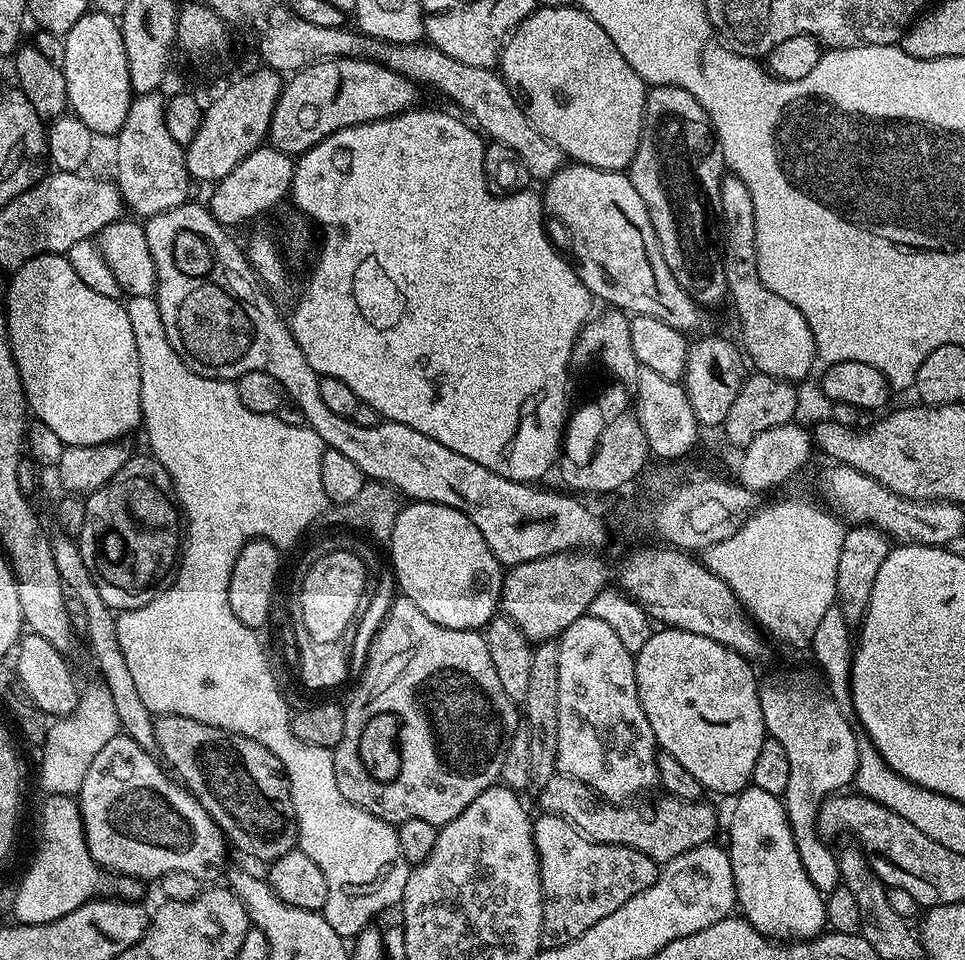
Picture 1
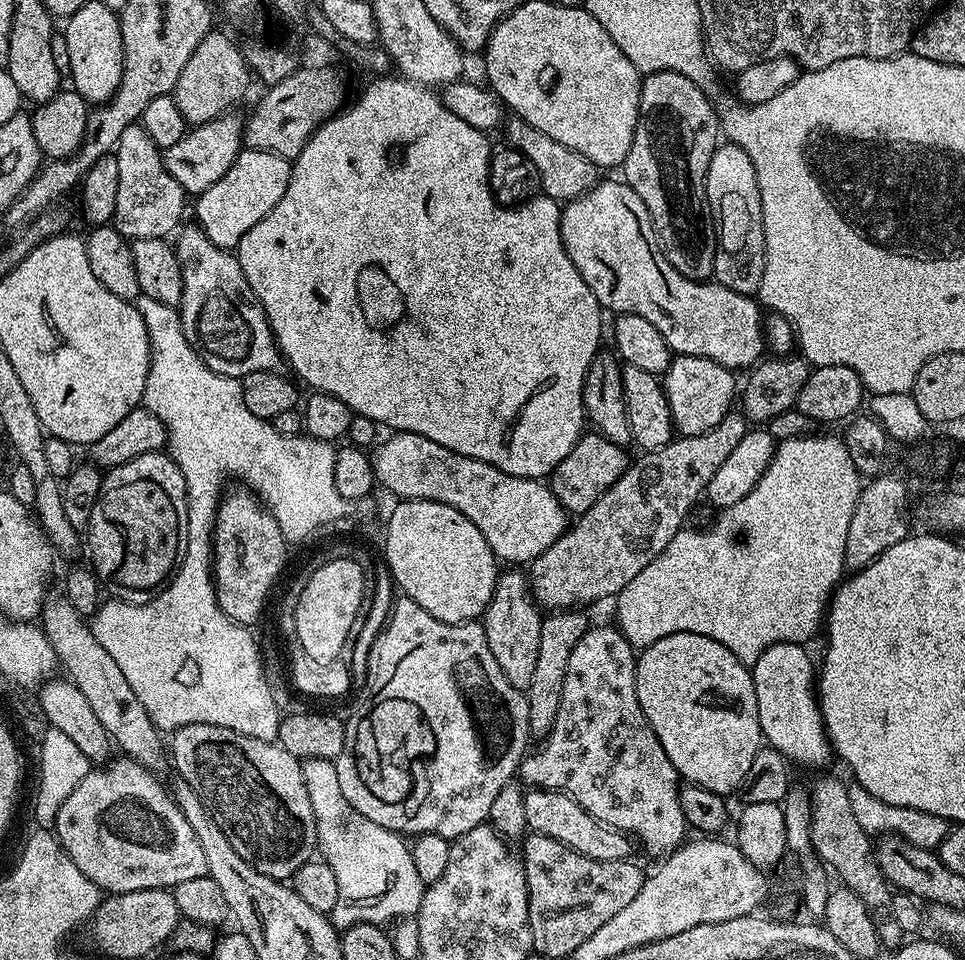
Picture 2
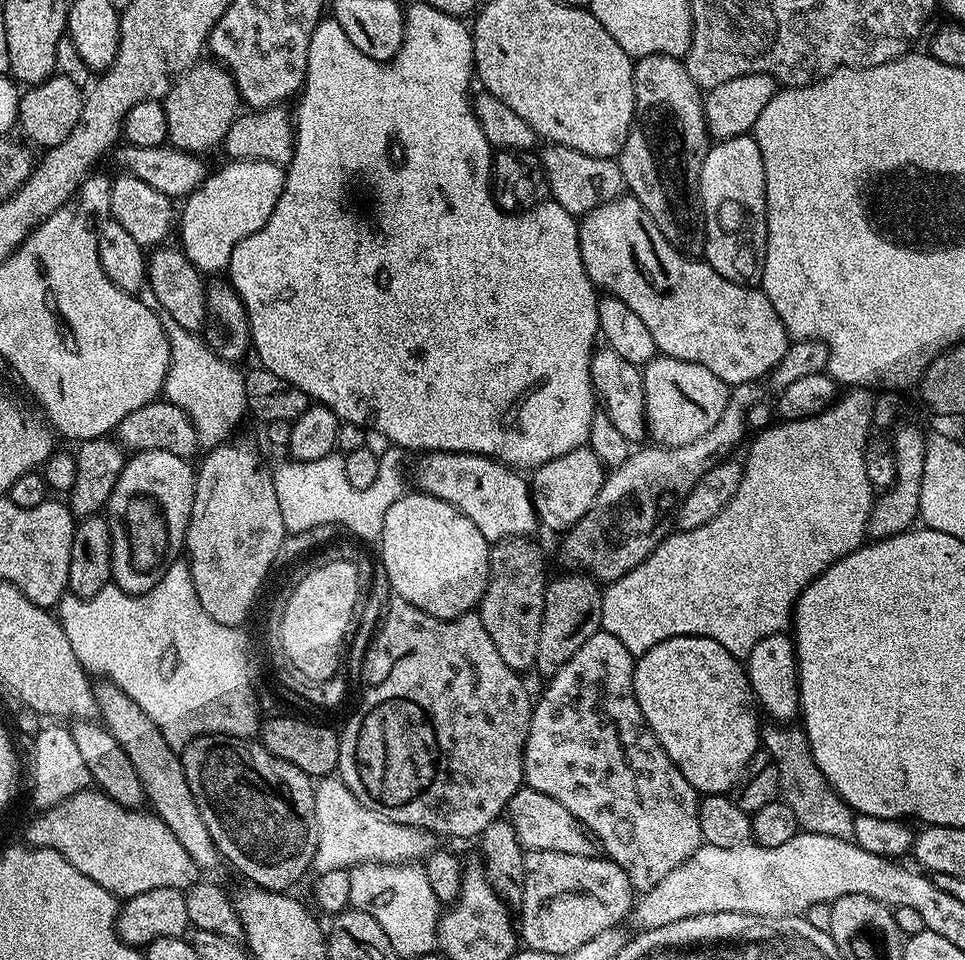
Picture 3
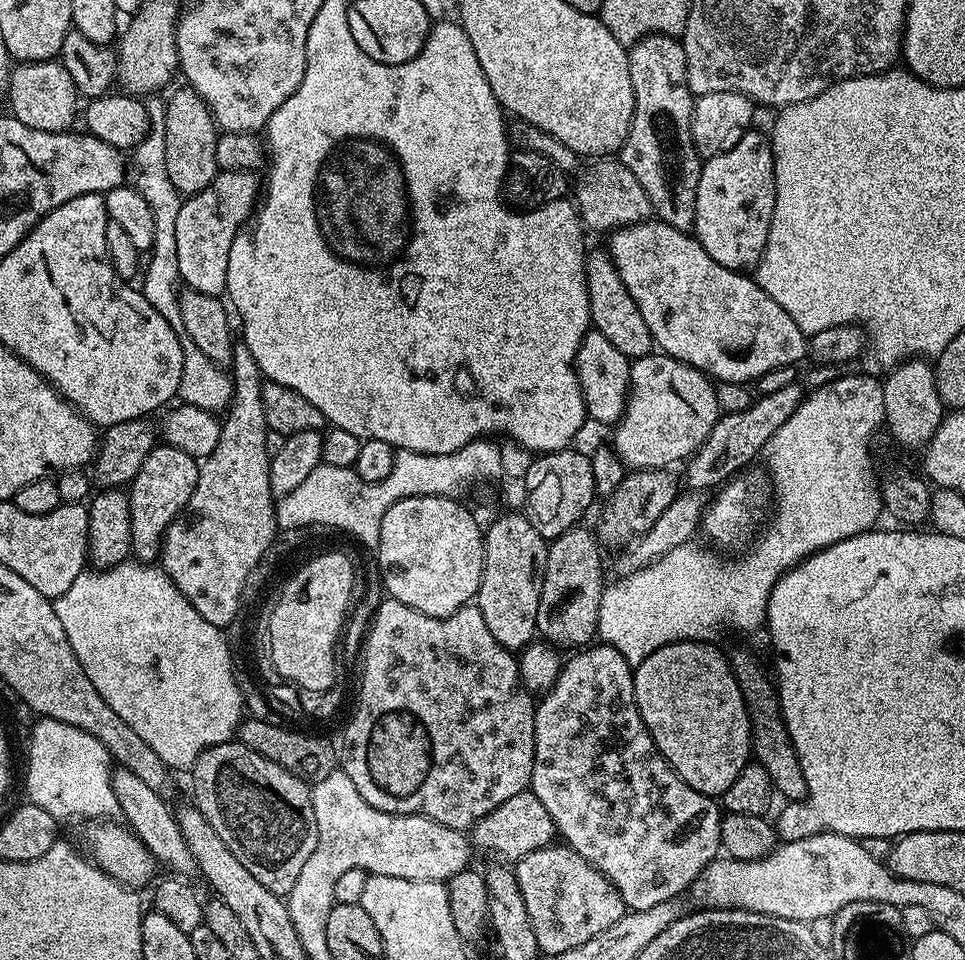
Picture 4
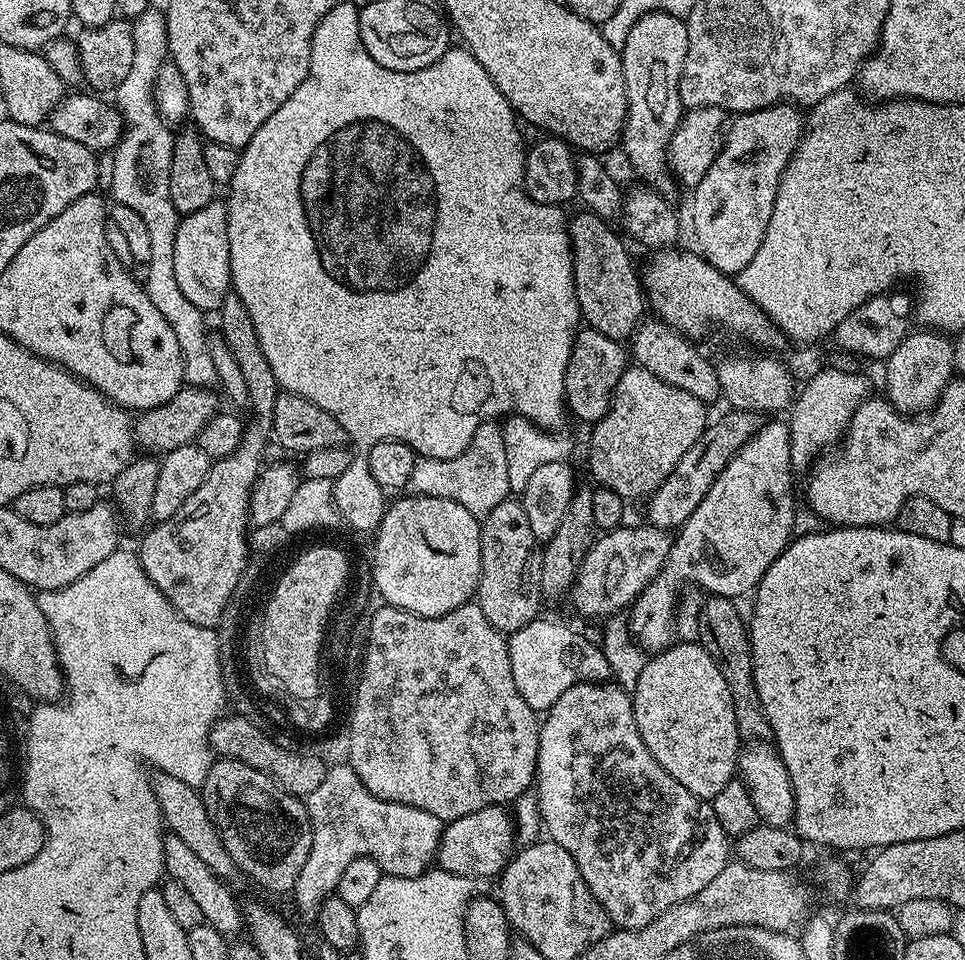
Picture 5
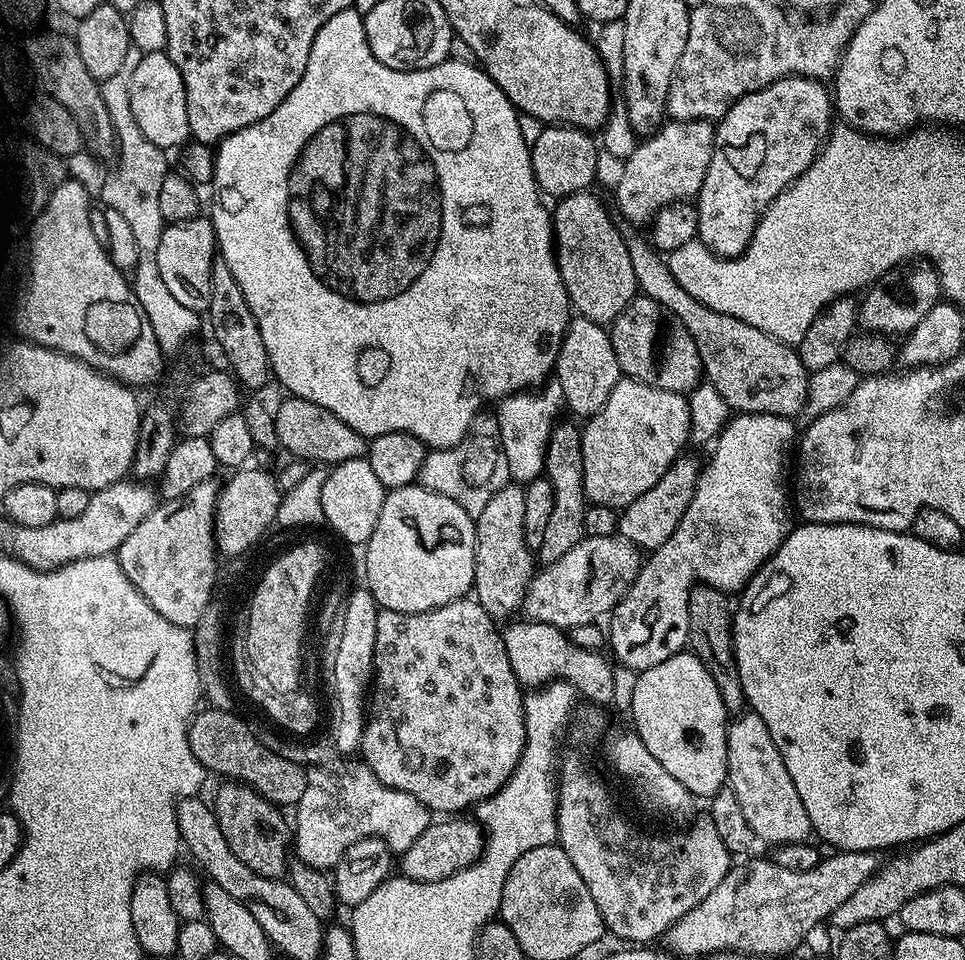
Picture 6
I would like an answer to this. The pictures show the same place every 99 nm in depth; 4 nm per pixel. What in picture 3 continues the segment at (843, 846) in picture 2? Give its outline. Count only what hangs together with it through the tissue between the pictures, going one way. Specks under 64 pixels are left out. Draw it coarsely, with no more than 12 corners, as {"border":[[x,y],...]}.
{"border":[[803,727],[762,732],[779,799],[810,834],[852,838],[856,816],[830,786]]}

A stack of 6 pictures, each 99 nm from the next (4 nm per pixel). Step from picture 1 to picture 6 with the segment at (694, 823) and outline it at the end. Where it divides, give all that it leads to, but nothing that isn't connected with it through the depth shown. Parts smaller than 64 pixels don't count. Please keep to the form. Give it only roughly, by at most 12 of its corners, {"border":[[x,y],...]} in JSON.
{"border":[[444,818],[399,855],[399,875],[433,884],[486,851],[479,823]]}

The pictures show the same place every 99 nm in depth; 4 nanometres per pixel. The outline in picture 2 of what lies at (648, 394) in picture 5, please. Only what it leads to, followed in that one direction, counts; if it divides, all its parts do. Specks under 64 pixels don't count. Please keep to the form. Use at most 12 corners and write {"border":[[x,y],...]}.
{"border":[[673,355],[662,383],[673,429],[718,426],[738,396],[733,369]]}

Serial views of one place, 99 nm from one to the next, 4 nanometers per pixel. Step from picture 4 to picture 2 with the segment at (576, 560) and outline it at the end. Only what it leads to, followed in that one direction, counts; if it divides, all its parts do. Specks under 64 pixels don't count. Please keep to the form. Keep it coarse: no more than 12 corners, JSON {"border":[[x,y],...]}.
{"border":[[580,610],[541,619],[538,667],[526,693],[529,733],[558,716],[570,654],[590,621]]}

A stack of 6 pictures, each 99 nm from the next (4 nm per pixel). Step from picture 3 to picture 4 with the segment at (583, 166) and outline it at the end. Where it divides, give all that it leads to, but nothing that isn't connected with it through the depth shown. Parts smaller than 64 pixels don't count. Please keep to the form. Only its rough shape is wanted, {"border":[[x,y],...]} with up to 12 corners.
{"border":[[600,158],[574,180],[585,229],[608,234],[653,215],[642,182]]}

